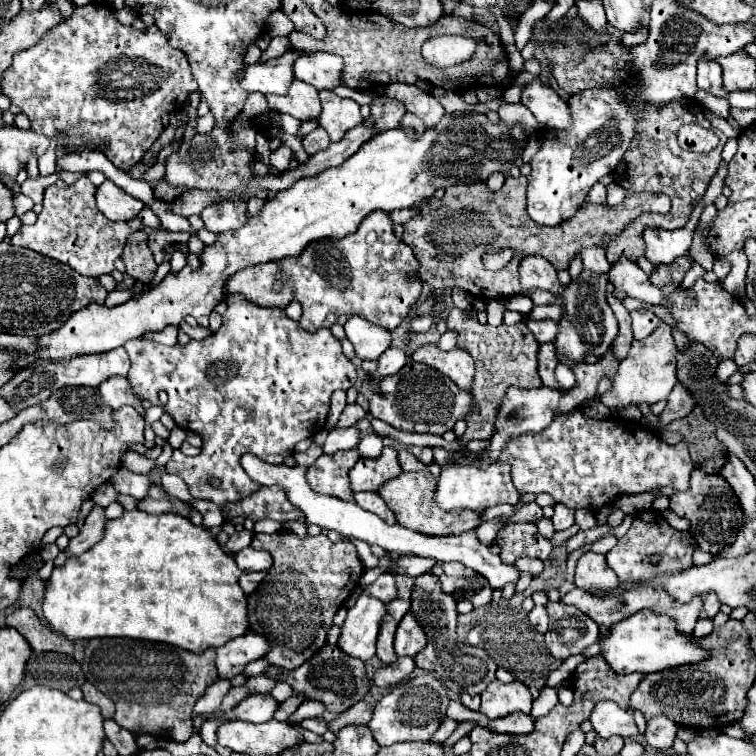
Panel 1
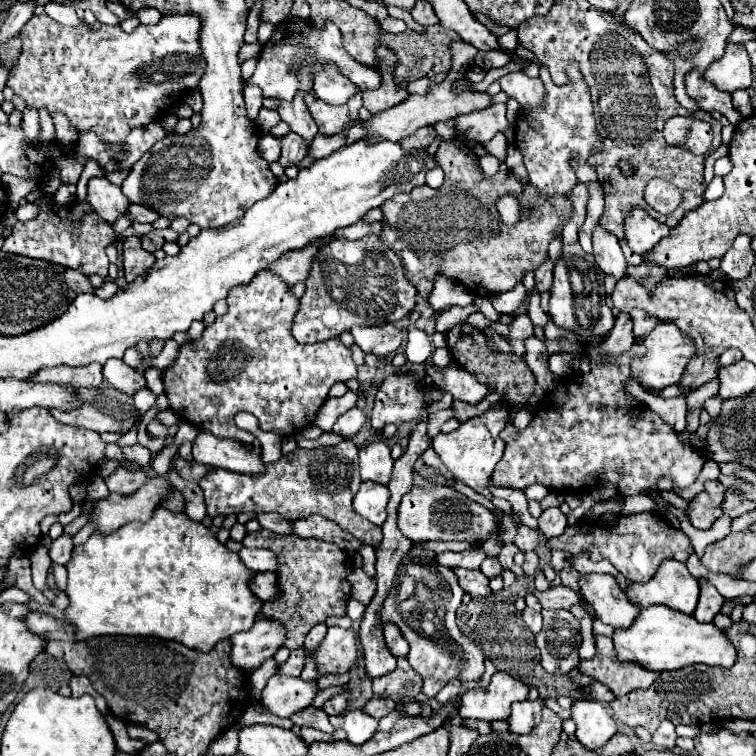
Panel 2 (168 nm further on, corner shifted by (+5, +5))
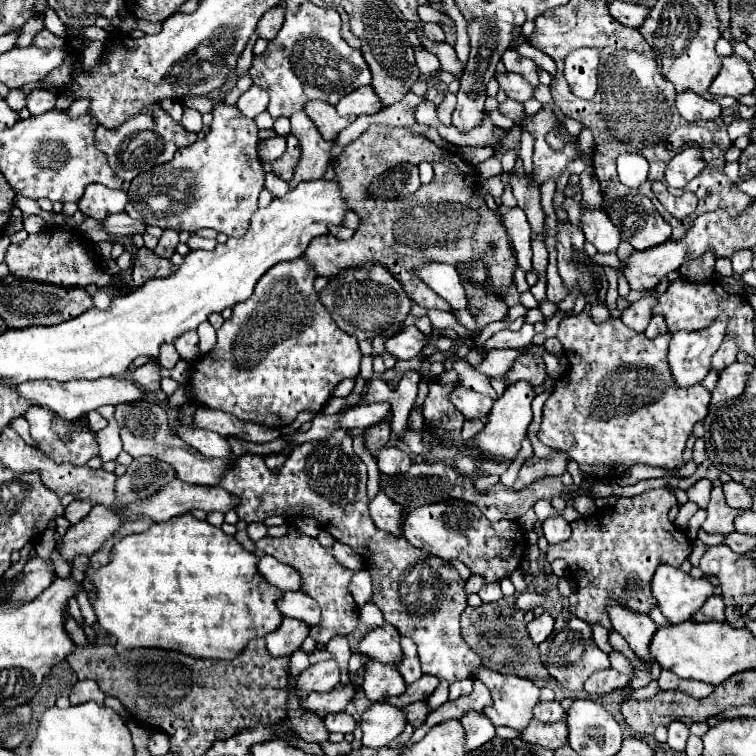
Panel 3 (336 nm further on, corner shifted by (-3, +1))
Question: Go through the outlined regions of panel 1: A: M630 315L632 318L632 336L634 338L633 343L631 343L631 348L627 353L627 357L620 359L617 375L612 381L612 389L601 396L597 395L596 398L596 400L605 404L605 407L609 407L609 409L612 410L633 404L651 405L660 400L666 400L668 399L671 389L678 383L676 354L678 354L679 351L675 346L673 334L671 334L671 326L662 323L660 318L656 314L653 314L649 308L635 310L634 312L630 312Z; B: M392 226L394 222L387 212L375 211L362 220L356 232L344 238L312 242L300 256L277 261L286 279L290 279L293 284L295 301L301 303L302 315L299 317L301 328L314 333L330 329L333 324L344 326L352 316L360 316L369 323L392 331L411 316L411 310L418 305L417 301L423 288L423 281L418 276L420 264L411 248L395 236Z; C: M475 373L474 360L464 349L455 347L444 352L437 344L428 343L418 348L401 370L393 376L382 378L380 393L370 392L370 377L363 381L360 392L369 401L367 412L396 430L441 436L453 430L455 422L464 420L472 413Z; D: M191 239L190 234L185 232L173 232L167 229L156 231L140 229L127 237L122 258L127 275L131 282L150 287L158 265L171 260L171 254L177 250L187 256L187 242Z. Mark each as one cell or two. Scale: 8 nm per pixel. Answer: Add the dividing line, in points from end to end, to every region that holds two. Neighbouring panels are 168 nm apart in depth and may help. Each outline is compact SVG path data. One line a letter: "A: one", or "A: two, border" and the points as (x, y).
A: two, border (661, 322), (646, 337), (634, 339)
B: one
C: two, border (411, 359), (426, 363), (447, 375), (465, 391), (471, 391)
D: two, border (148, 232), (148, 248), (157, 265)

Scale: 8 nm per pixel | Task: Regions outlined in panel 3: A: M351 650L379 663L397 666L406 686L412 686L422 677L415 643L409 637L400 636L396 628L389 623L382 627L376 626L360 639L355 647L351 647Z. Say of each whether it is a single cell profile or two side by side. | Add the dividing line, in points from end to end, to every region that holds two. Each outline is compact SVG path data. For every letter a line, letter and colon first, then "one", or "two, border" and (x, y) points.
A: two, border (401, 636), (402, 657), (396, 665)

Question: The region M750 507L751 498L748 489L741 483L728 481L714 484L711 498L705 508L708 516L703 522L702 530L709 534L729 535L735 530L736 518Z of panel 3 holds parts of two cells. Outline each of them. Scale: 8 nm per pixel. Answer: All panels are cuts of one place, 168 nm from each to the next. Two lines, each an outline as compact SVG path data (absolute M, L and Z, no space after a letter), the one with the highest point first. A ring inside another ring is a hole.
M728 481L720 484L725 496L726 503L729 507L748 510L751 507L751 498L748 494L748 489L742 486L741 483Z
M714 484L705 509L708 516L703 522L702 530L709 534L724 534L724 536L735 530L735 520L743 514L743 509L728 506L720 484Z

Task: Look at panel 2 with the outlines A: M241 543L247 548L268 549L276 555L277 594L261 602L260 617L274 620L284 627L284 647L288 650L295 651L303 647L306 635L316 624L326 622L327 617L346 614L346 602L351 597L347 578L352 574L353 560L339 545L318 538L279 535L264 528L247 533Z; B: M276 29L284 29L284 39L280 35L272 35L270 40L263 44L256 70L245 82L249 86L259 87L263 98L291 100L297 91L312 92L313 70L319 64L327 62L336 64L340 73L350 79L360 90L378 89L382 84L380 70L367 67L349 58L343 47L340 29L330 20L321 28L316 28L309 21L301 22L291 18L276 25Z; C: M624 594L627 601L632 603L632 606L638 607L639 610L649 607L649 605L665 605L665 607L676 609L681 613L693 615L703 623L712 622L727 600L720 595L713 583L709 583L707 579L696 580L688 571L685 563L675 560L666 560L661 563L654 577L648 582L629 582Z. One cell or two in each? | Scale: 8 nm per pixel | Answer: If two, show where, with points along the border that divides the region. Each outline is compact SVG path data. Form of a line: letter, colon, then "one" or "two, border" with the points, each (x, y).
A: one
B: one
C: two, border (699, 580), (698, 600), (693, 614)

